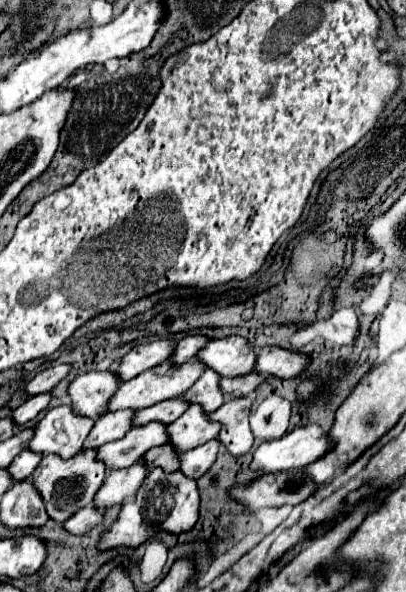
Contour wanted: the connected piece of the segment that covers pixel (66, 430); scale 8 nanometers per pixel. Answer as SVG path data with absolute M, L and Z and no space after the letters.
M56 406L48 410L46 416L34 426L34 436L26 448L32 452L72 458L80 452L82 442L92 426L92 418L76 416L70 406Z

